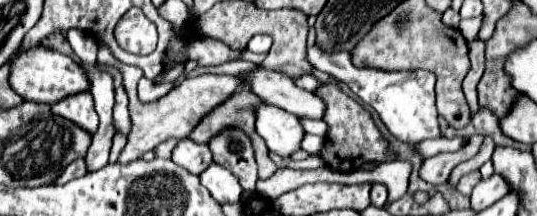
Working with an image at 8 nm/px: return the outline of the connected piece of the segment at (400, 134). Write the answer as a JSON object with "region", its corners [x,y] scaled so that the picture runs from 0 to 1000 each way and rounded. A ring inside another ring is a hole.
{"region":[[[583,208],[572,227],[575,282],[587,319],[616,338],[631,375],[642,375],[650,412],[676,458],[683,486],[691,486],[706,551],[717,569],[724,616],[739,653],[784,653],[784,644],[818,644],[825,634],[814,560],[814,505],[810,505],[810,356],[799,329],[695,329],[680,310],[661,310],[654,292],[650,236],[628,236],[613,245],[598,227],[594,208]]]}

